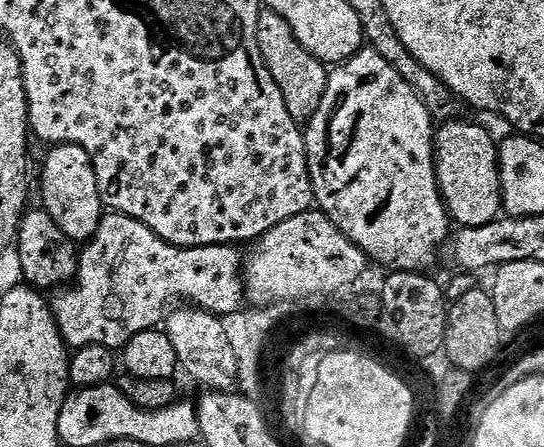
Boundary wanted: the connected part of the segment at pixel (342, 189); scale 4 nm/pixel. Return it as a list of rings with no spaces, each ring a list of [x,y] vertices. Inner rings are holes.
[[[362,49],[357,55],[339,64],[329,74],[328,88],[322,99],[322,105],[318,107],[318,113],[309,120],[304,131],[304,147],[308,151],[308,172],[312,178],[312,193],[314,203],[319,210],[334,221],[334,225],[358,249],[362,249],[365,255],[373,264],[381,263],[384,267],[392,267],[393,272],[397,271],[419,271],[428,269],[432,263],[432,258],[436,255],[436,250],[440,246],[447,244],[450,239],[448,227],[450,228],[450,216],[447,207],[444,206],[444,198],[440,195],[440,186],[436,180],[436,137],[434,134],[434,120],[431,113],[422,105],[418,93],[398,77],[398,69],[390,65],[390,61],[382,61],[378,53],[371,49]]]

